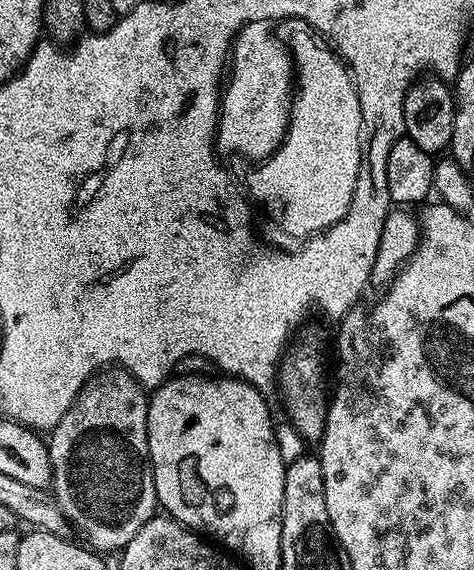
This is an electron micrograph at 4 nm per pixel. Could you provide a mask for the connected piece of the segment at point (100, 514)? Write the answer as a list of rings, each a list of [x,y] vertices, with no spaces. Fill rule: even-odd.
[[[103,369],[90,376],[82,392],[60,417],[48,435],[52,463],[52,494],[60,505],[71,528],[83,535],[85,546],[99,552],[121,552],[136,537],[136,533],[154,518],[159,506],[154,470],[148,453],[148,409],[150,400],[147,388],[137,383],[127,371]]]

